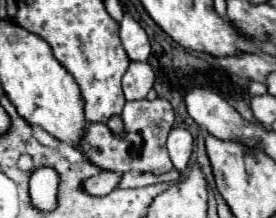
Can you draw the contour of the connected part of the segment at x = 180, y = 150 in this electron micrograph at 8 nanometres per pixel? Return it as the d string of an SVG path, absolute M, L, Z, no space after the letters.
M172 129L168 135L168 153L178 171L184 171L190 163L194 139L186 129Z

